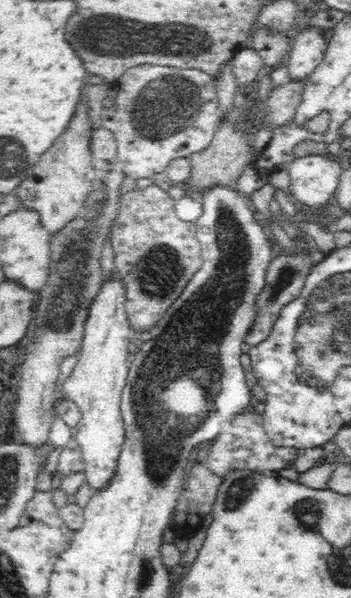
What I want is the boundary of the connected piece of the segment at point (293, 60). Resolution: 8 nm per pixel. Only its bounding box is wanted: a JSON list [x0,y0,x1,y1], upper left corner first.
[284,27,328,79]

